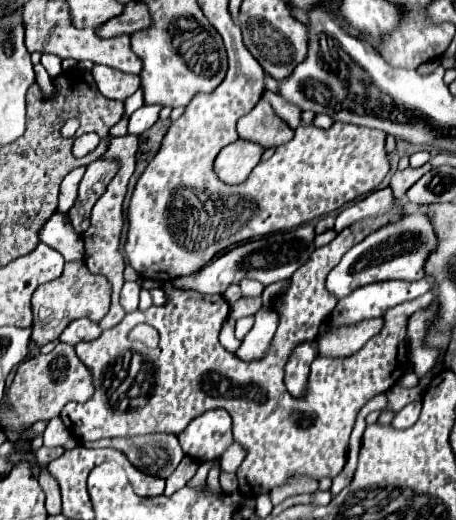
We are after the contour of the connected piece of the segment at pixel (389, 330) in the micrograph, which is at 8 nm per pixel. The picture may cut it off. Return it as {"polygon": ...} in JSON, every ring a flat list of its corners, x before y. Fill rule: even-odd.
{"polygon":[[389,216,353,224,351,228,339,232,333,242,317,248,309,256,307,264,291,276,291,288,275,300,275,310,281,314,281,322,267,356,259,360,243,362,219,344,217,336,227,320,227,300,221,294,201,294,195,290,177,288,173,282,165,282,161,286,167,294,167,302,163,306,151,306,143,312,135,310,115,328,101,332,99,338,75,344,77,356,93,372,95,394,85,404,65,404,61,412,63,424,71,430,71,434,79,436,81,442,137,434,179,434,205,410,225,408,232,418,234,441,245,450,245,460,237,470,239,492,243,496,253,498,267,494,299,476,313,480,321,480,325,476,335,478,345,466,349,436,359,410,373,396,387,392,405,372,409,362,405,344,407,320,413,312,427,306,433,294,427,292,421,298,391,308,383,316,383,330,353,356,319,356,313,362,311,376,305,386,307,390,301,398,287,392,283,384,283,366,299,342,313,340,317,336,323,316,329,316,337,304,335,296,325,290,325,278,331,268,339,264,351,246,387,222],[141,322,159,330,161,342,155,350,149,350,143,344,131,344,127,340,127,332],[281,414,289,414,289,420,281,420]]}

